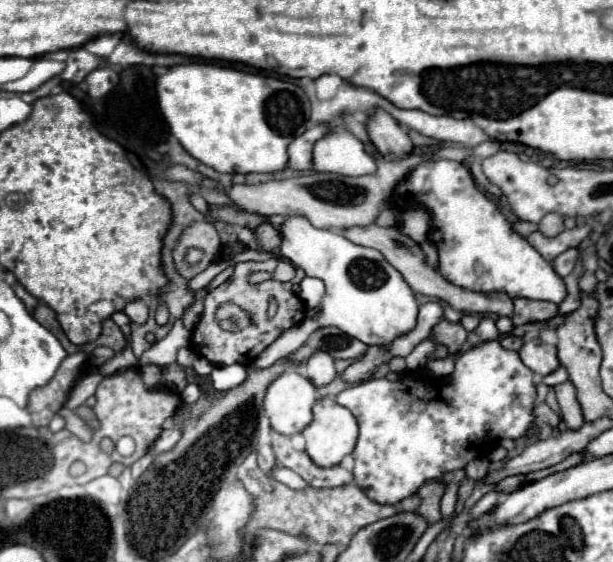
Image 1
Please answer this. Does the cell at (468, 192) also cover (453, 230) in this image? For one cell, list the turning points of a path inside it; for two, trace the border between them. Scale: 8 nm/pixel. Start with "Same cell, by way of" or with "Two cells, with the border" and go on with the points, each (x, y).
Same cell, by way of (457, 211)

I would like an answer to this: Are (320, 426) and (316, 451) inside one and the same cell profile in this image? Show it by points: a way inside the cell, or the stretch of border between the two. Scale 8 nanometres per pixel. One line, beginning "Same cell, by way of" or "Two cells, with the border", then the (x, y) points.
Same cell, by way of (320, 439)

